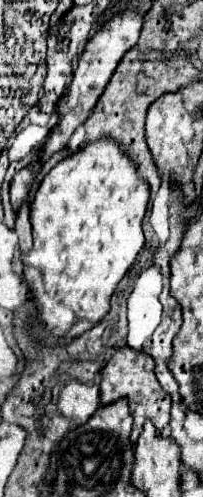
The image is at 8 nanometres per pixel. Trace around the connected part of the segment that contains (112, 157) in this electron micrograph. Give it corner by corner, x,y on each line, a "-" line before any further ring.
97,140
85,148
81,148
79,152
67,156
65,160
61,160
41,182
37,194
35,194
35,200
31,204
31,234
33,234
33,246
29,252
25,252
21,256
23,260
23,278
25,278
25,284
31,292
31,300
35,300
37,304
37,316
33,316
33,322
35,326
31,328
31,336
35,342
39,344
45,344
49,348
55,348
55,346
63,346
63,344
71,344
77,336
81,336
83,332
91,330
93,326
97,326
105,314
111,310
111,296
117,288
117,284
121,282
121,278
127,274
127,270
131,268
131,264
135,262
139,250
143,248
145,244
145,238
143,238
143,228
141,228
141,222
143,222
143,216
145,216
145,210
147,210
147,204
149,204
149,188
147,184
139,178
137,174
137,168
131,164
131,160
127,158
127,154
123,154
123,150
113,142
113,140

